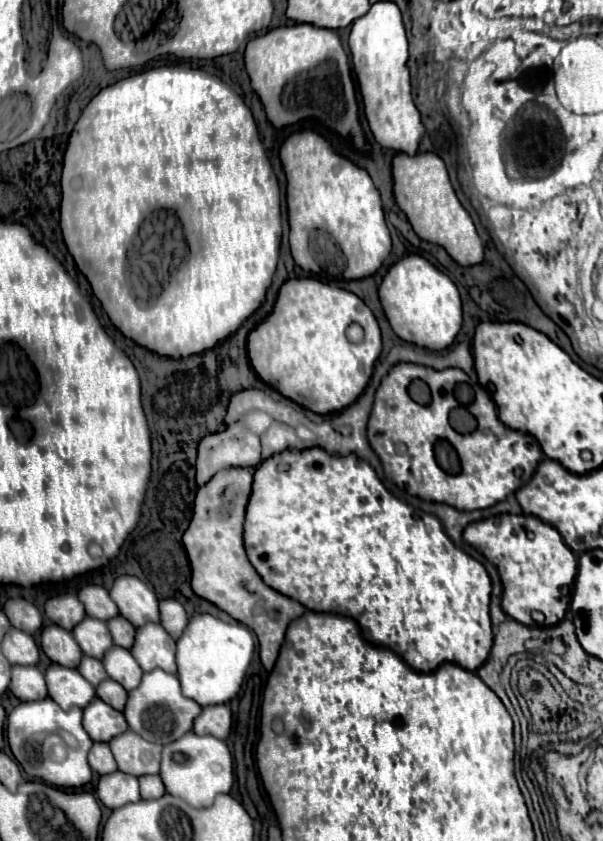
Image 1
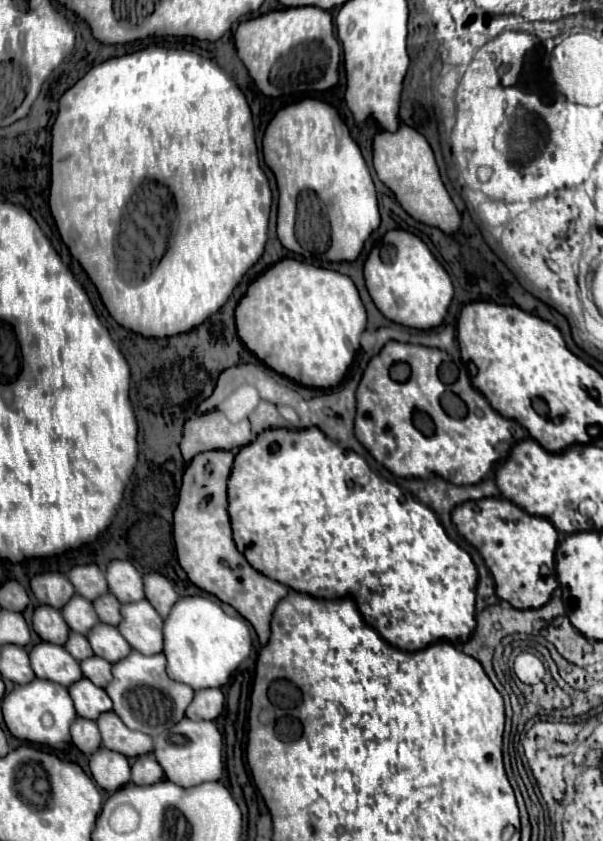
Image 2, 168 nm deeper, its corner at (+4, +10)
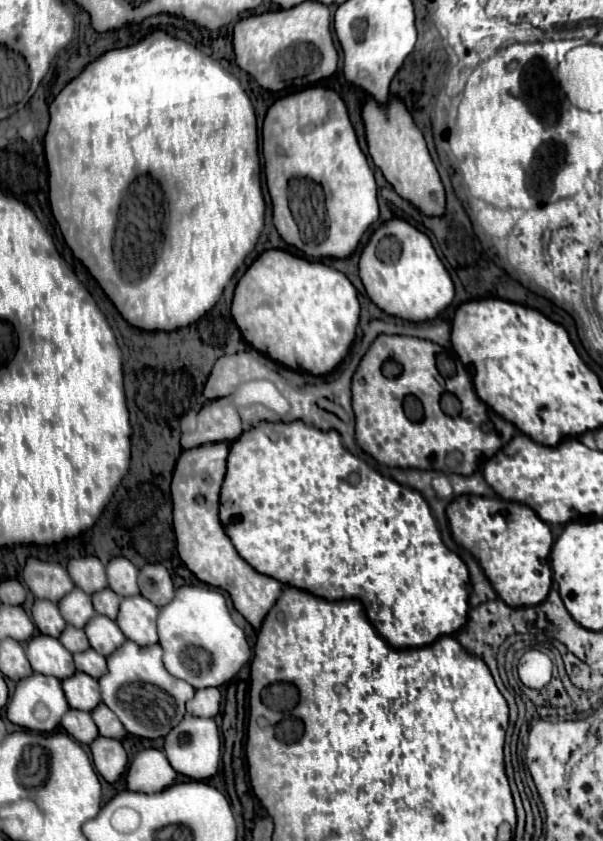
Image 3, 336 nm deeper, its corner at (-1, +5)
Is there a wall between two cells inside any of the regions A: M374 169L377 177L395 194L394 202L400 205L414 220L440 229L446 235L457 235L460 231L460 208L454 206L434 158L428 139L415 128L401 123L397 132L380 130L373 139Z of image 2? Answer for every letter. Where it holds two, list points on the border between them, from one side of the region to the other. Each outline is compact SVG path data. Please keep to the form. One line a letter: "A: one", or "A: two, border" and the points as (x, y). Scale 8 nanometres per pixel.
A: one

